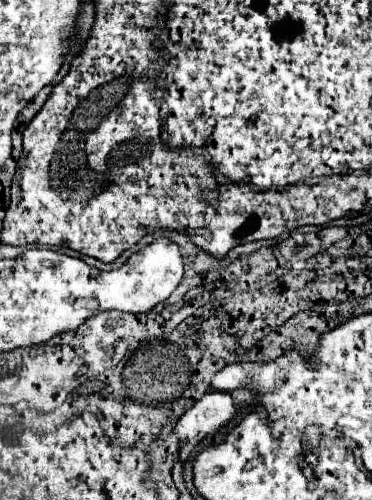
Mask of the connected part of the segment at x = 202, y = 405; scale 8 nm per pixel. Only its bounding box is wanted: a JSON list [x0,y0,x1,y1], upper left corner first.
[175,393,239,459]

